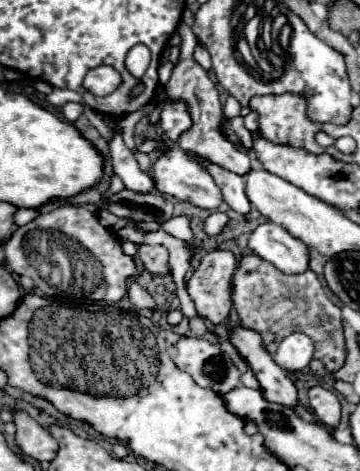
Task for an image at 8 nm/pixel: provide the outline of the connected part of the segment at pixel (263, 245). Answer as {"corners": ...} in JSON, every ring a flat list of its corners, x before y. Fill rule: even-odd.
{"corners":[[259,224,249,236,249,248,285,274,301,274,309,268,309,248,279,224]]}

